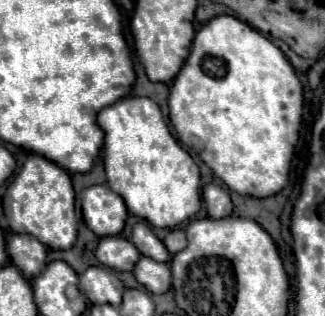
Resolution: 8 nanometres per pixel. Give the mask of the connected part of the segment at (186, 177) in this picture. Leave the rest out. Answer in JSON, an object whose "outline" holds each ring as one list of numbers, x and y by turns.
{"outline":[[126,97,118,103,104,107,98,113,98,125,104,129,104,169,108,177,108,185,112,191,116,191,128,211,132,215,138,215,146,219,154,227,176,227,182,221,190,219,200,211,200,171,194,159,184,151,178,141,172,137,160,107,148,99,148,97]]}

